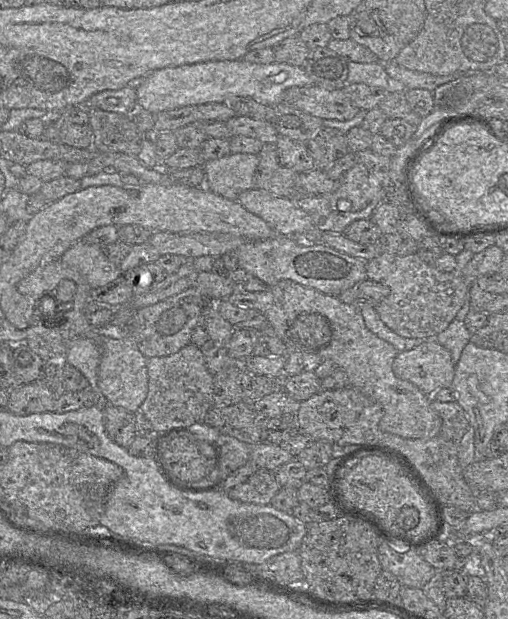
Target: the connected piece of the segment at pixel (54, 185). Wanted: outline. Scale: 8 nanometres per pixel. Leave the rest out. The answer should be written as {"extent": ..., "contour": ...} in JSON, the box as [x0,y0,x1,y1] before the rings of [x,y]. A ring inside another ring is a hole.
{"extent":[27,175,81,215],"contour":[[[66,175],[44,182],[41,188],[29,196],[27,211],[34,215],[49,204],[59,200],[67,194],[74,193],[81,188],[80,180]]]}

